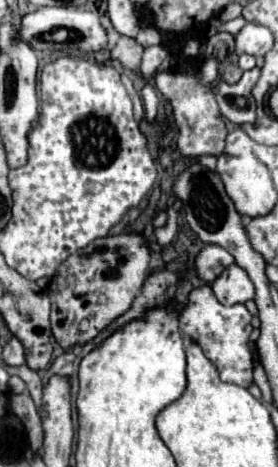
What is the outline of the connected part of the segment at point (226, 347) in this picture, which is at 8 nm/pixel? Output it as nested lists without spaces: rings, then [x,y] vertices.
[[[209,285],[197,287],[189,293],[187,305],[179,315],[179,329],[185,337],[199,343],[207,359],[219,369],[221,381],[249,387],[253,383],[253,359],[247,347],[251,327],[251,313],[245,305],[223,305],[217,301]]]

